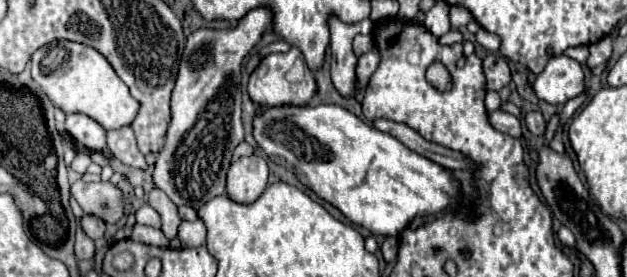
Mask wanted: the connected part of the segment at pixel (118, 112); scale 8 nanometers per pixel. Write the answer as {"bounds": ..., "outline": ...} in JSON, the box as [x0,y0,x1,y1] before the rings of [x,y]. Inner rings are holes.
{"bounds":[31,40,139,130],"outline":[[[57,40],[49,46],[43,46],[33,54],[31,74],[47,92],[51,102],[65,114],[81,112],[97,120],[107,130],[131,124],[139,110],[139,102],[129,94],[129,88],[119,80],[105,56],[101,56],[91,46],[69,40]],[[61,50],[65,52],[63,56]]]}

